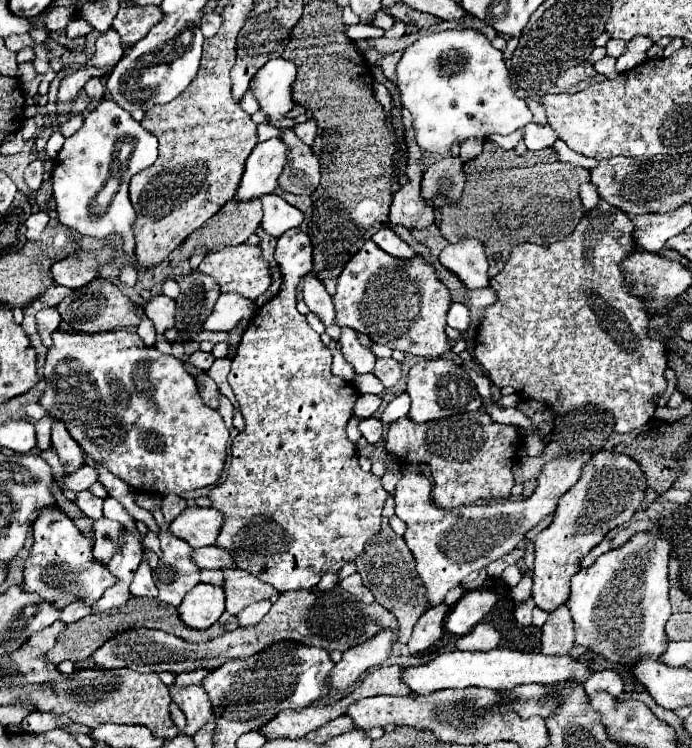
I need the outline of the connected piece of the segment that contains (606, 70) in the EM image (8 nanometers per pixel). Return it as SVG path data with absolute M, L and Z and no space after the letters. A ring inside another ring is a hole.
M604 56L602 60L598 60L596 64L594 64L594 70L598 72L598 74L604 74L606 78L610 76L616 76L616 72L614 72L614 64L616 64L616 58L612 58L612 56Z

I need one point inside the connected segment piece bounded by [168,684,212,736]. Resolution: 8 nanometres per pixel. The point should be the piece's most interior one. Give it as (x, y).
(192, 700)

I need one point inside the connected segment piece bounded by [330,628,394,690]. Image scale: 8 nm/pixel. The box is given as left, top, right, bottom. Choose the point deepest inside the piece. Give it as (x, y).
(357, 660)

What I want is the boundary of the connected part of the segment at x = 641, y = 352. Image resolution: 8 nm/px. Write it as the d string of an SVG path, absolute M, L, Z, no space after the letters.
M600 200L596 208L592 208L576 226L576 230L566 236L564 240L560 242L554 242L550 246L536 246L536 244L520 244L512 250L510 254L510 260L506 262L504 270L494 276L490 280L490 286L494 288L498 300L496 304L492 304L486 314L484 314L484 320L482 324L478 326L478 338L476 338L476 350L474 350L474 356L476 360L482 364L484 372L488 372L488 378L494 386L502 388L502 386L512 386L514 392L518 396L522 396L522 400L526 398L532 398L532 400L538 400L538 402L544 402L554 418L560 418L564 416L566 412L570 410L576 410L576 408L582 408L582 406L596 406L598 410L608 410L608 414L612 414L614 418L614 431L620 434L626 434L626 432L632 432L636 428L640 428L642 424L646 424L652 416L654 416L654 410L656 410L656 398L666 390L668 382L664 378L664 370L666 370L666 362L668 362L668 356L666 356L666 342L662 340L654 340L650 334L648 334L648 322L652 320L652 312L648 312L644 308L644 300L640 296L634 296L630 286L626 284L626 278L622 274L622 260L626 260L626 256L632 254L632 222L630 218L626 216L626 212L622 212L620 208L612 208L606 200Z

